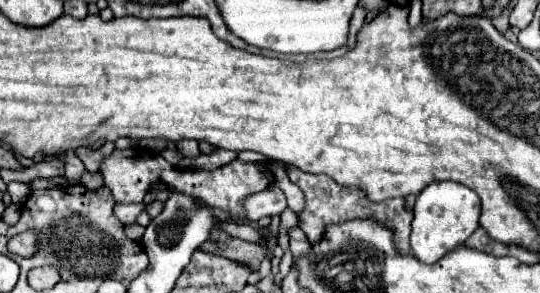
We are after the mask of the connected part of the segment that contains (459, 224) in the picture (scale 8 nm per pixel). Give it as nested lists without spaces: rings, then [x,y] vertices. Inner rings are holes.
[[[433,182],[425,186],[415,200],[415,218],[411,230],[411,252],[423,264],[435,264],[453,248],[461,246],[479,226],[479,196],[457,182]]]

